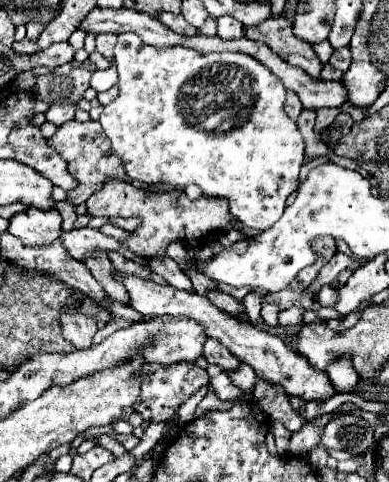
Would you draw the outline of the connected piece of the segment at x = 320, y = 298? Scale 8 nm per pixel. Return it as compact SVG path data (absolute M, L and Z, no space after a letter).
M324 285L324 287L318 291L316 301L320 303L320 307L334 307L337 302L336 289L332 289L330 285Z

